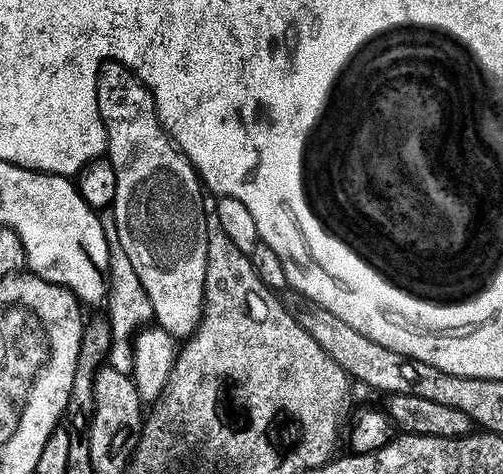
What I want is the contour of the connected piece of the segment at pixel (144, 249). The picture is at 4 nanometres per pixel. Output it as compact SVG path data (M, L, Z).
M174 144L170 148L170 169L164 167L162 171L156 171L152 177L148 177L144 183L140 183L134 193L130 195L128 203L113 203L112 205L122 205L124 217L112 217L113 224L118 228L118 241L120 244L120 252L128 255L128 263L132 263L132 271L136 271L136 275L140 275L140 286L144 289L150 297L151 307L154 309L153 320L157 322L161 328L165 329L171 336L178 341L184 341L194 336L197 331L202 314L204 312L204 297L205 297L205 283L207 273L207 259L208 259L208 225L207 213L205 211L205 203L207 198L204 194L204 186L199 178L198 170L194 168L194 164L190 162L185 153Z

